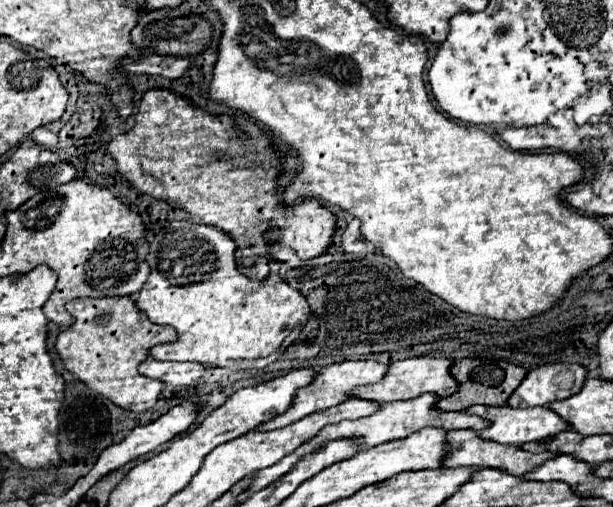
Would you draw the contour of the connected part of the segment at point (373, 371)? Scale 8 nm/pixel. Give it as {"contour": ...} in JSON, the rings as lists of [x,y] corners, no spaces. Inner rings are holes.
{"contour":[[[360,359],[360,361],[342,361],[342,363],[334,363],[334,365],[328,365],[328,367],[322,367],[314,379],[314,383],[306,389],[300,389],[294,397],[294,403],[292,407],[280,415],[280,419],[272,419],[268,423],[264,423],[260,427],[260,431],[268,431],[268,429],[280,429],[280,427],[286,427],[310,413],[316,413],[316,411],[324,411],[324,409],[330,409],[334,405],[340,405],[344,403],[346,399],[350,399],[348,391],[354,391],[356,387],[360,385],[370,385],[370,383],[378,383],[380,379],[384,379],[388,371],[388,365],[386,363],[378,363],[378,361],[366,361],[366,359]]]}

